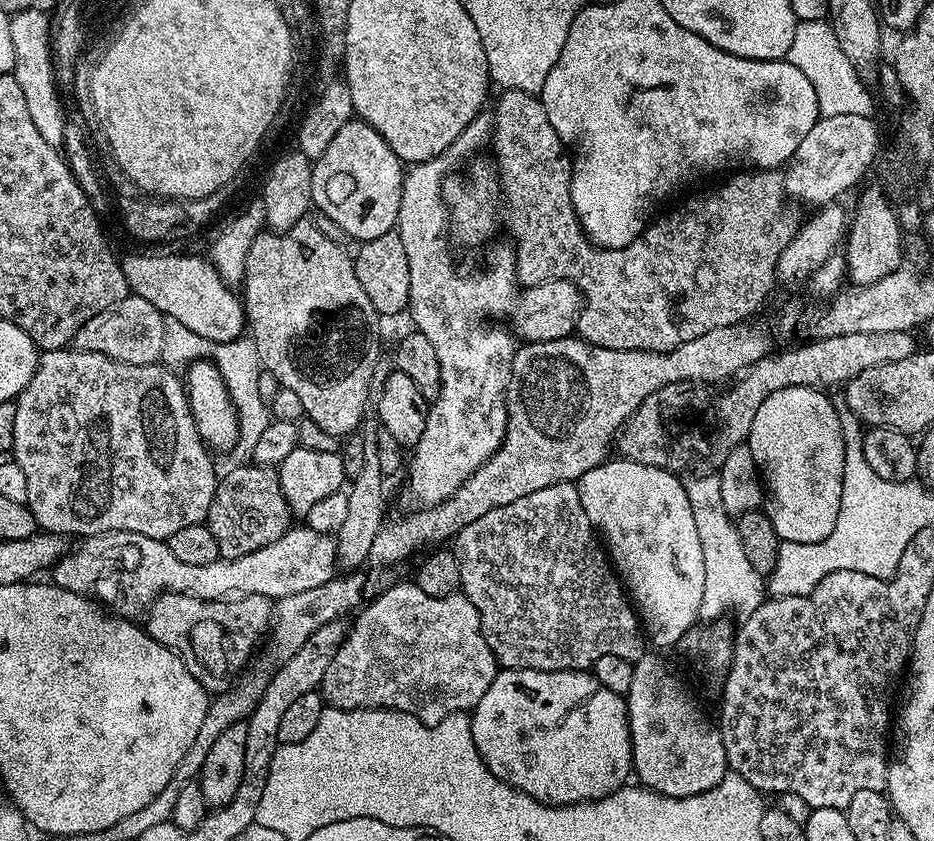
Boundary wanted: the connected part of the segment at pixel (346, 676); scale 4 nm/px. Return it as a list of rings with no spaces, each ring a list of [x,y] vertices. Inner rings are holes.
[[[415,582],[408,584],[393,583],[391,587],[385,588],[375,598],[369,599],[364,607],[355,613],[356,621],[350,624],[344,640],[340,643],[338,654],[334,654],[334,662],[326,666],[326,674],[322,685],[322,695],[331,707],[334,708],[390,708],[397,712],[408,712],[416,716],[424,724],[437,724],[455,712],[468,712],[475,708],[478,702],[482,702],[482,694],[490,690],[490,682],[494,682],[498,671],[496,655],[490,650],[486,638],[480,629],[480,615],[474,610],[474,602],[463,594],[447,596],[446,598],[430,598],[430,594],[422,591]]]

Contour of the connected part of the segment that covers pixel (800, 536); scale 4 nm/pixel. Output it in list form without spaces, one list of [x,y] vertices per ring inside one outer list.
[[[783,388],[777,392],[771,392],[758,406],[758,414],[754,414],[754,426],[750,426],[750,434],[746,441],[750,454],[754,454],[754,462],[760,467],[762,483],[766,489],[766,511],[774,530],[780,541],[808,543],[815,546],[823,545],[824,539],[831,536],[834,530],[834,522],[838,522],[838,510],[842,506],[842,474],[844,473],[844,443],[842,442],[842,426],[840,425],[840,412],[819,388]]]

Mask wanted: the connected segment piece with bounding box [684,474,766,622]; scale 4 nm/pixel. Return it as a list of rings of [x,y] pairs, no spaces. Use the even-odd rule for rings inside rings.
[[[696,474],[684,480],[686,498],[690,498],[690,510],[694,510],[694,526],[698,526],[698,539],[702,546],[702,562],[705,564],[705,589],[702,590],[702,604],[699,607],[699,619],[704,622],[716,622],[723,619],[727,612],[733,612],[737,618],[754,614],[758,606],[764,603],[765,577],[750,566],[746,559],[746,550],[742,547],[742,538],[738,538],[736,521],[722,506],[720,477],[716,474]]]

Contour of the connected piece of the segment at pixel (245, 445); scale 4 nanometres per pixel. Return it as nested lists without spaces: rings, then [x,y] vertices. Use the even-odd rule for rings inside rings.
[[[243,336],[232,340],[228,345],[219,347],[217,352],[216,365],[231,394],[232,404],[239,418],[240,439],[236,441],[234,448],[229,449],[228,456],[233,465],[249,464],[255,459],[258,442],[272,419],[271,409],[259,393],[258,379],[261,377],[263,368],[258,358],[257,344],[250,336]]]

